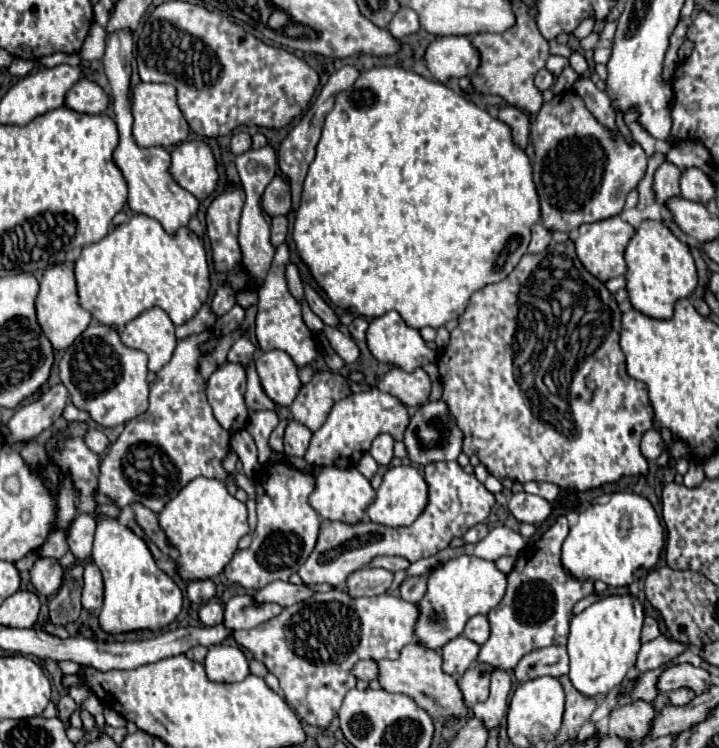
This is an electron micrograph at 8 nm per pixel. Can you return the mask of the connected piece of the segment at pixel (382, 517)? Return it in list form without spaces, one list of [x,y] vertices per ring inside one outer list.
[[[396,466],[384,474],[380,488],[376,490],[376,500],[368,508],[368,518],[376,524],[384,526],[410,526],[426,508],[428,504],[428,484],[424,476],[412,466]]]

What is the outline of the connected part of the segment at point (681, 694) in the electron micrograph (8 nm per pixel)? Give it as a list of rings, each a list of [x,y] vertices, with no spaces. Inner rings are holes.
[[[680,688],[680,690],[670,692],[670,702],[672,702],[674,706],[682,706],[682,704],[688,704],[694,696],[696,696],[696,694],[690,692],[688,688]]]

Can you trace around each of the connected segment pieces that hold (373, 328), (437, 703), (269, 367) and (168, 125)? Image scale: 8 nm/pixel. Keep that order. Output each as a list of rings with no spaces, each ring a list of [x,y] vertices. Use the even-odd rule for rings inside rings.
[[[388,312],[380,318],[374,318],[370,322],[366,338],[368,338],[368,348],[376,360],[386,362],[386,364],[396,364],[398,368],[402,368],[406,372],[414,372],[416,368],[422,368],[430,362],[436,362],[436,358],[438,358],[438,352],[430,350],[424,342],[424,338],[420,336],[420,332],[416,328],[404,324],[404,320],[400,318],[398,312]]]
[[[408,644],[402,648],[398,660],[380,660],[380,684],[388,692],[408,694],[416,700],[420,708],[424,708],[432,718],[464,718],[468,714],[468,706],[464,704],[464,696],[458,688],[458,682],[442,670],[442,656],[434,650],[422,648],[420,644]]]
[[[262,352],[256,358],[256,370],[264,392],[276,406],[290,406],[294,402],[302,384],[298,378],[298,368],[286,352]]]
[[[140,82],[132,88],[130,96],[130,110],[134,116],[132,134],[138,146],[162,146],[172,148],[186,140],[188,136],[188,122],[184,120],[178,102],[176,102],[176,88],[170,84],[146,84]]]

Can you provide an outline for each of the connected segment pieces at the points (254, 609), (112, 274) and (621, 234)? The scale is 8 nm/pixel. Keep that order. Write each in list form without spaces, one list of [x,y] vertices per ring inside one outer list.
[[[234,596],[224,608],[224,626],[228,630],[248,630],[278,616],[278,604],[254,604],[250,596]]]
[[[134,214],[128,222],[112,228],[100,242],[84,246],[74,272],[80,304],[92,314],[98,324],[104,326],[126,326],[136,316],[154,306],[162,308],[170,316],[174,326],[180,326],[198,314],[210,292],[210,266],[202,240],[190,228],[180,228],[176,236],[170,236],[164,232],[158,220],[144,214]]]
[[[612,216],[612,218],[590,222],[590,224],[582,224],[578,228],[578,236],[574,240],[578,258],[584,264],[584,268],[602,282],[608,282],[610,278],[622,276],[626,272],[624,250],[626,250],[628,240],[632,238],[632,234],[634,234],[634,226],[624,222],[620,216]]]

